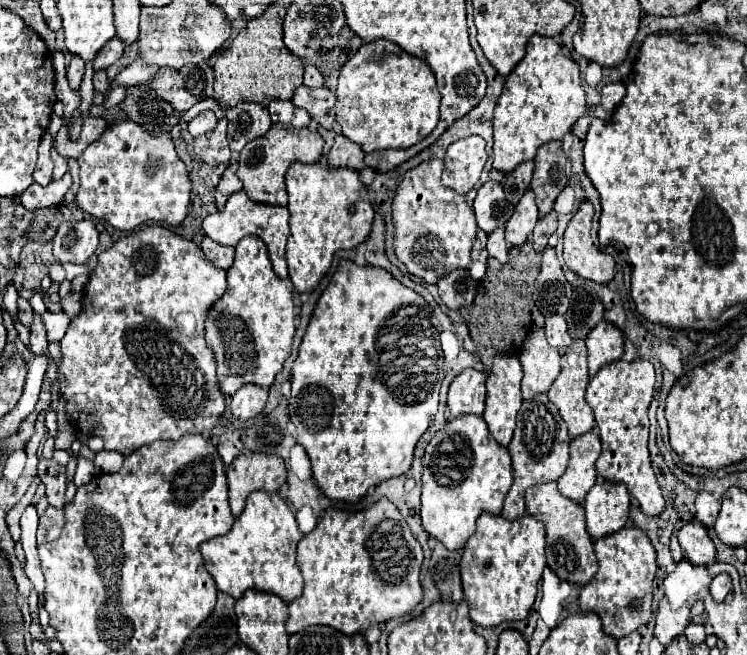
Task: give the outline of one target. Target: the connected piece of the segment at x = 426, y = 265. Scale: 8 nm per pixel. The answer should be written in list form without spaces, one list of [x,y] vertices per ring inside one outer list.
[[[431,159],[409,169],[393,197],[393,251],[397,259],[407,267],[409,275],[419,277],[423,283],[437,283],[441,277],[447,277],[453,269],[469,269],[471,247],[477,235],[477,219],[473,209],[467,205],[465,195],[459,195],[453,189],[441,185],[443,167],[445,163],[441,159]]]

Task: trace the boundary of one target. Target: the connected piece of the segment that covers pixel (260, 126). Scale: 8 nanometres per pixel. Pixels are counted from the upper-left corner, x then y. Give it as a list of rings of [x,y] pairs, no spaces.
[[[205,99],[195,105],[197,115],[203,109],[211,109],[211,111],[215,111],[217,117],[225,117],[229,121],[227,141],[231,145],[231,151],[241,151],[247,145],[247,141],[253,141],[253,139],[265,135],[271,127],[269,111],[257,103],[241,101],[231,109],[223,109],[213,99]]]

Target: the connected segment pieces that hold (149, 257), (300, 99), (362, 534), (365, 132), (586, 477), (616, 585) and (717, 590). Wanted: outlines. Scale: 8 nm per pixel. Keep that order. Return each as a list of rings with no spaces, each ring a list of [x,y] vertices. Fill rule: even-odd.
[[[161,225],[141,227],[137,233],[133,231],[125,237],[119,237],[113,243],[113,247],[101,251],[97,255],[97,267],[89,277],[89,285],[87,285],[82,298],[81,315],[71,319],[69,329],[67,329],[65,337],[61,339],[59,373],[65,377],[65,383],[59,385],[59,391],[67,401],[65,413],[67,413],[69,423],[83,433],[89,433],[93,437],[101,437],[105,441],[105,451],[117,451],[125,457],[143,445],[151,445],[153,441],[177,441],[185,433],[201,433],[205,429],[213,429],[225,411],[225,395],[219,389],[213,351],[209,349],[209,345],[205,341],[205,317],[207,317],[211,305],[225,293],[225,289],[227,289],[225,271],[215,267],[205,257],[205,253],[201,251],[199,245],[183,239],[181,235],[169,231],[167,227],[161,227]]]
[[[301,85],[295,95],[293,95],[293,105],[305,109],[311,119],[315,119],[321,127],[325,129],[333,129],[335,123],[335,95],[327,89],[327,87],[319,87],[319,89],[311,89]]]
[[[379,499],[373,507],[359,513],[327,509],[317,523],[317,529],[307,533],[297,545],[297,565],[305,579],[305,587],[303,595],[289,605],[287,633],[293,635],[311,625],[329,625],[345,635],[363,635],[375,623],[385,623],[393,617],[407,615],[423,597],[419,583],[421,563],[423,549],[391,501]]]
[[[377,39],[359,47],[359,51],[343,65],[335,95],[341,133],[365,153],[413,147],[439,123],[441,97],[433,71],[425,61],[405,53],[387,39]]]
[[[585,433],[571,441],[571,457],[565,473],[557,479],[559,493],[581,503],[597,481],[595,461],[601,455],[601,441],[595,433]]]
[[[635,525],[595,541],[595,555],[599,561],[597,575],[581,589],[579,607],[583,613],[597,613],[603,621],[603,631],[613,639],[621,639],[651,619],[653,579],[655,579],[655,549],[649,537]]]
[[[727,573],[715,575],[713,581],[711,581],[711,585],[709,585],[709,591],[711,591],[713,601],[717,601],[717,603],[725,601],[725,597],[727,597],[729,591],[731,591],[731,577],[729,577]]]

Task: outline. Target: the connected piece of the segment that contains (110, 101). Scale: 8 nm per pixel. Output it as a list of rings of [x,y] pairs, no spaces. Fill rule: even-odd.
[[[115,87],[115,89],[111,89],[111,93],[109,93],[109,97],[105,99],[105,103],[103,103],[103,107],[113,107],[113,105],[119,105],[121,101],[125,99],[125,87]]]

